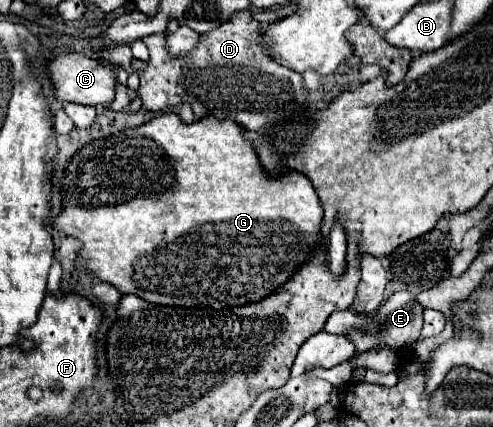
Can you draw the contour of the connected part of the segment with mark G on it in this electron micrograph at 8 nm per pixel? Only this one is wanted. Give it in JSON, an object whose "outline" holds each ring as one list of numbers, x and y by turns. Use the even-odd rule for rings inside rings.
{"outline":[[168,113,160,115,146,125,128,129,124,133,96,139,82,147,72,161,66,165,66,177,62,181,62,193,64,193,64,211,58,219,52,221,52,225,58,231,64,231,70,237,76,237,84,243,78,259,86,261,86,267,96,273,102,281,118,287,124,295,134,293,148,303,158,305,176,305,176,307,210,307,210,309,226,309,226,307,240,307,246,303,256,303,272,295,278,287,288,283,288,279,294,277,298,267,302,267,312,255,320,249,324,249,324,235,320,231,322,225,322,205,320,199,312,187,312,183,298,171,286,171,278,177,270,177,262,171,262,165,258,165,258,153,254,151,252,141,244,137,244,127,230,119,216,119,216,117,204,117,190,125,186,125,178,115]]}

